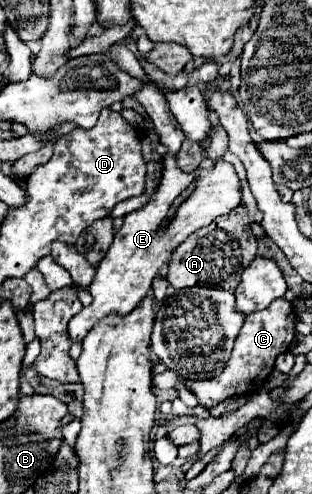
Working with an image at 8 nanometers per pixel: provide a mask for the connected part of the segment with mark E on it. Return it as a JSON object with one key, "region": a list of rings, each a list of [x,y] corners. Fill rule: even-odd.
{"region":[[[118,43],[110,49],[110,57],[114,59],[114,63],[130,73],[132,77],[138,77],[142,79],[146,85],[142,87],[142,91],[136,95],[136,99],[140,101],[140,105],[146,109],[146,113],[150,115],[152,123],[154,123],[154,129],[160,137],[160,141],[164,141],[164,147],[166,147],[166,157],[164,157],[164,171],[162,171],[162,179],[160,179],[160,185],[156,189],[156,195],[154,199],[144,205],[142,209],[138,211],[132,211],[124,217],[124,225],[122,229],[114,235],[114,241],[108,249],[108,255],[100,261],[100,265],[96,267],[96,277],[94,281],[90,283],[88,291],[92,293],[94,301],[90,307],[84,307],[76,317],[72,317],[70,325],[68,325],[68,331],[70,331],[70,339],[72,341],[82,341],[84,335],[104,317],[108,317],[110,313],[118,313],[118,315],[126,315],[130,313],[152,289],[152,279],[156,277],[156,273],[168,263],[170,255],[176,251],[176,247],[188,237],[192,235],[194,231],[202,229],[202,227],[208,227],[216,217],[220,215],[228,215],[234,207],[240,205],[240,197],[242,197],[242,187],[240,187],[240,179],[234,171],[232,165],[228,163],[216,163],[216,175],[214,179],[196,179],[192,175],[190,179],[190,173],[182,173],[180,167],[176,165],[176,155],[182,147],[182,141],[184,141],[184,133],[180,131],[180,125],[176,121],[176,117],[168,111],[168,105],[166,105],[166,99],[164,95],[160,93],[160,89],[150,83],[150,79],[144,75],[144,69],[140,67],[136,55],[126,49],[124,43]],[[222,181],[230,181],[232,183],[232,195],[230,199],[226,197],[226,193],[222,193],[222,187],[220,183]],[[194,183],[194,191],[188,195],[188,199],[178,205],[178,209],[174,211],[174,215],[170,217],[170,207],[174,203],[174,199],[188,189],[188,185]]]}

